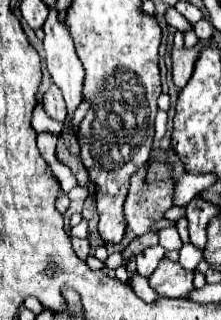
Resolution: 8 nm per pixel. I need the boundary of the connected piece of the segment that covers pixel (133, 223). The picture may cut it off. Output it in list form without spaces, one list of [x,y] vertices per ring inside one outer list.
[[[168,151],[168,157],[170,161],[174,163],[174,169],[170,169],[168,165],[162,165],[162,163],[156,163],[156,161],[148,161],[134,177],[132,177],[132,183],[130,183],[130,193],[126,197],[126,203],[124,203],[124,215],[126,215],[126,221],[128,221],[128,229],[136,235],[136,237],[142,237],[144,233],[150,231],[152,223],[164,219],[164,213],[166,209],[170,209],[174,203],[172,203],[172,197],[174,197],[174,185],[172,185],[172,175],[182,175],[186,173],[184,171],[184,165],[180,165],[180,159]]]

